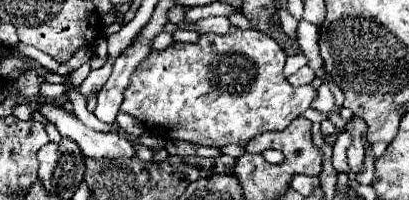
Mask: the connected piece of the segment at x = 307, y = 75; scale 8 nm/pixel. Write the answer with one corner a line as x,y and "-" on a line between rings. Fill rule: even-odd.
300,67
294,75
290,75
288,77
288,83
292,85
292,87
298,87
298,85
308,85
312,79
314,79
316,75
314,75
314,71
310,69
310,67

